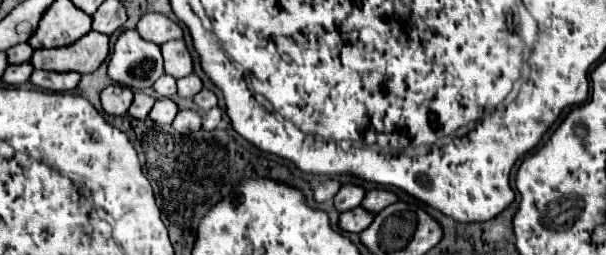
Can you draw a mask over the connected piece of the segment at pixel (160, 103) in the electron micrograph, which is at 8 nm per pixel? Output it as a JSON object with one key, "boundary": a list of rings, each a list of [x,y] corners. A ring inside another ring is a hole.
{"boundary":[[[159,98],[149,112],[149,118],[155,124],[171,124],[175,120],[177,112],[179,112],[179,108],[171,98]]]}

